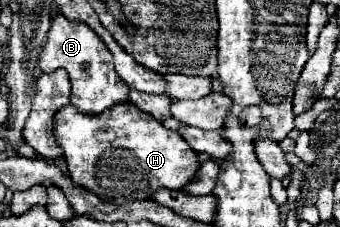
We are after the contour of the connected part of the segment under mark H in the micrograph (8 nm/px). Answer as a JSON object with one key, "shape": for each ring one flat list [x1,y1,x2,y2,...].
{"shape":[[131,102,113,106,101,116,81,114,79,110,75,110,75,106,67,104,55,114,55,138,63,148,71,180,77,186,85,186,85,190,91,190,105,202,127,204,133,200,149,200,151,194,155,194,155,190,159,188,181,190,195,178,199,170,199,156,195,154,195,150,191,150,191,146,187,146,183,136,175,130,167,130,161,122,151,118,151,114,141,112]]}

